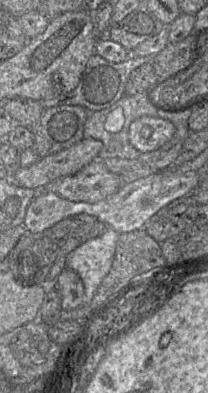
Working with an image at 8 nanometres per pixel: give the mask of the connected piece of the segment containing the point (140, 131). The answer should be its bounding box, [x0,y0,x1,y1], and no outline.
[128,116,175,153]

